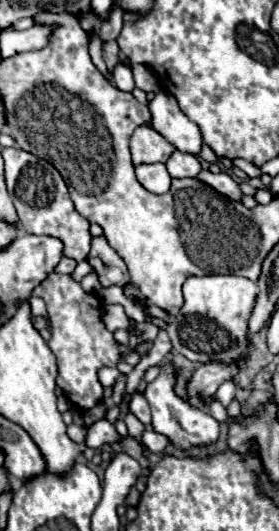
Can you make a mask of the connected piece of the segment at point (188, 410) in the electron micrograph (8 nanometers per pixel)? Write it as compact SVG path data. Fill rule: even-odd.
M161 365L161 373L155 381L147 383L143 395L151 405L151 415L153 415L153 431L161 433L169 439L169 443L177 449L191 449L199 445L211 445L217 443L219 439L219 423L203 409L191 407L189 403L181 401L175 391L175 365Z

